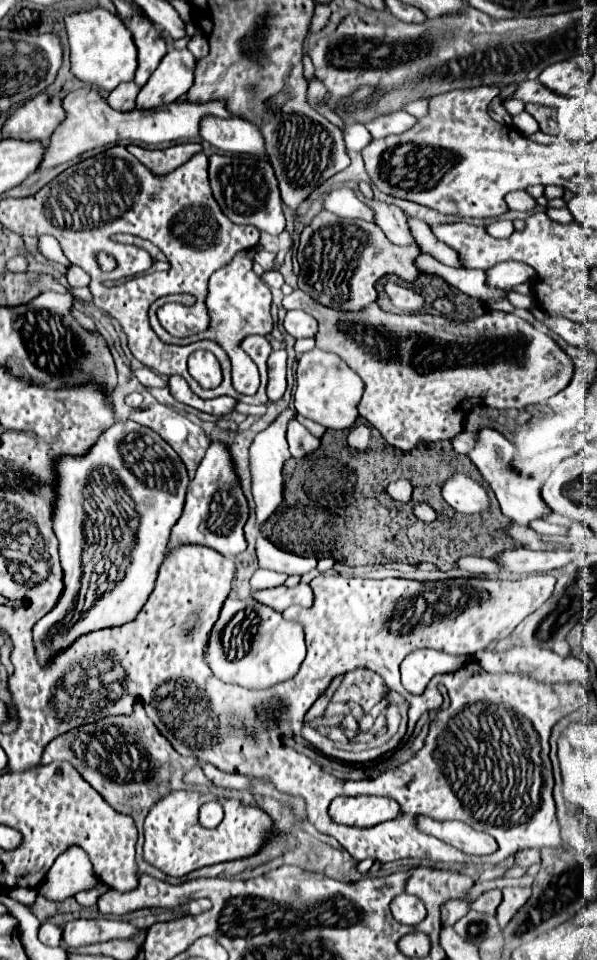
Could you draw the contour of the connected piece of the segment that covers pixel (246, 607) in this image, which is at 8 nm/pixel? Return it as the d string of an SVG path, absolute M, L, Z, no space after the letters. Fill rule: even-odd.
M227 598L225 600L219 620L213 626L207 640L207 648L205 648L205 662L223 682L233 682L251 690L271 688L279 682L289 680L299 670L303 658L305 658L303 628L297 622L285 620L281 613L271 610L269 606L257 604L253 598L245 598L245 600ZM233 618L243 618L243 636L241 636L241 630L235 630L237 626ZM257 634L263 634L267 636L267 640L271 638L275 642L255 640Z

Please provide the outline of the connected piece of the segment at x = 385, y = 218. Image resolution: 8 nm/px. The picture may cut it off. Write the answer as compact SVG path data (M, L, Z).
M357 192L357 196L375 210L375 224L387 234L387 238L391 242L395 242L399 246L417 244L411 230L409 230L407 216L397 206L385 204L385 202L379 202L379 200L367 200L367 198L361 196L361 192Z

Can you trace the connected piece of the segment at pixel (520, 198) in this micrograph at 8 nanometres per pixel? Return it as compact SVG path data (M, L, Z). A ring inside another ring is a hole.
M511 192L505 196L505 200L509 204L509 210L523 210L525 212L525 210L535 210L535 206L537 206L535 198L527 192Z

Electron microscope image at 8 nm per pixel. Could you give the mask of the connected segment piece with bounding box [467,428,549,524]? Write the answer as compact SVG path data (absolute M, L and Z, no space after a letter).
M483 428L477 436L477 446L467 454L473 464L479 468L481 476L491 484L499 504L501 504L501 512L511 518L515 524L529 524L531 520L543 516L543 514L549 514L549 508L545 506L541 494L539 494L539 480L533 480L533 478L525 478L525 476L519 476L517 472L511 470L511 458L513 458L513 444L497 430L493 428Z

